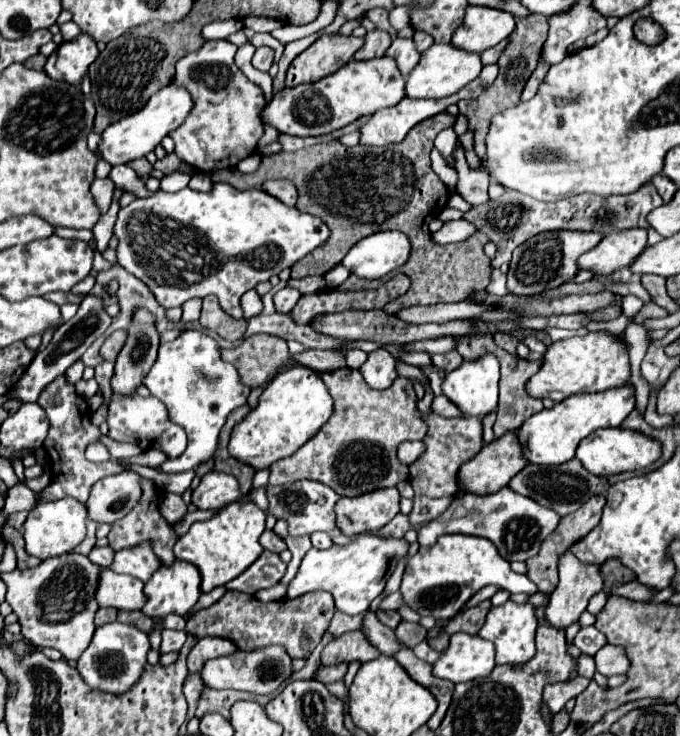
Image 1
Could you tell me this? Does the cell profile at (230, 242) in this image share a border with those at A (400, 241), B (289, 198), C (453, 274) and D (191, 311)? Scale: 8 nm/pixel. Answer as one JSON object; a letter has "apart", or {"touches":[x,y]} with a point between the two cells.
{"A":"apart","B":{"touches":[276,198]},"C":{"touches":[319,245]},"D":{"touches":[190,298]}}

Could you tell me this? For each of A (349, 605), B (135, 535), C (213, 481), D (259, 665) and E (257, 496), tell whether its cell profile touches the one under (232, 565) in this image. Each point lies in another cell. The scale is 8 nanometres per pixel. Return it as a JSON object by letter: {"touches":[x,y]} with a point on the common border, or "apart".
{"A":"apart","B":{"touches":[173,549]},"C":{"touches":[228,504]},"D":"apart","E":{"touches":[252,503]}}

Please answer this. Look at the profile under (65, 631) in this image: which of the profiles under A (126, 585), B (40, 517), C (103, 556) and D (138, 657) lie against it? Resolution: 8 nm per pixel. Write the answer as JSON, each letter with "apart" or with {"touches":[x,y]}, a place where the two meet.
{"A":{"touches":[95,589]},"B":{"touches":[56,555]},"C":{"touches":[93,562]},"D":{"touches":[87,647]}}

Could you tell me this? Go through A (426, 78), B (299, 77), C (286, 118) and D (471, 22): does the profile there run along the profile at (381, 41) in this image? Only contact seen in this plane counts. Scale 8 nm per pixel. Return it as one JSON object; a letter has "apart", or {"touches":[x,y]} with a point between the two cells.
{"A":"apart","B":{"touches":[358,48]},"C":{"touches":[368,59]},"D":"apart"}

